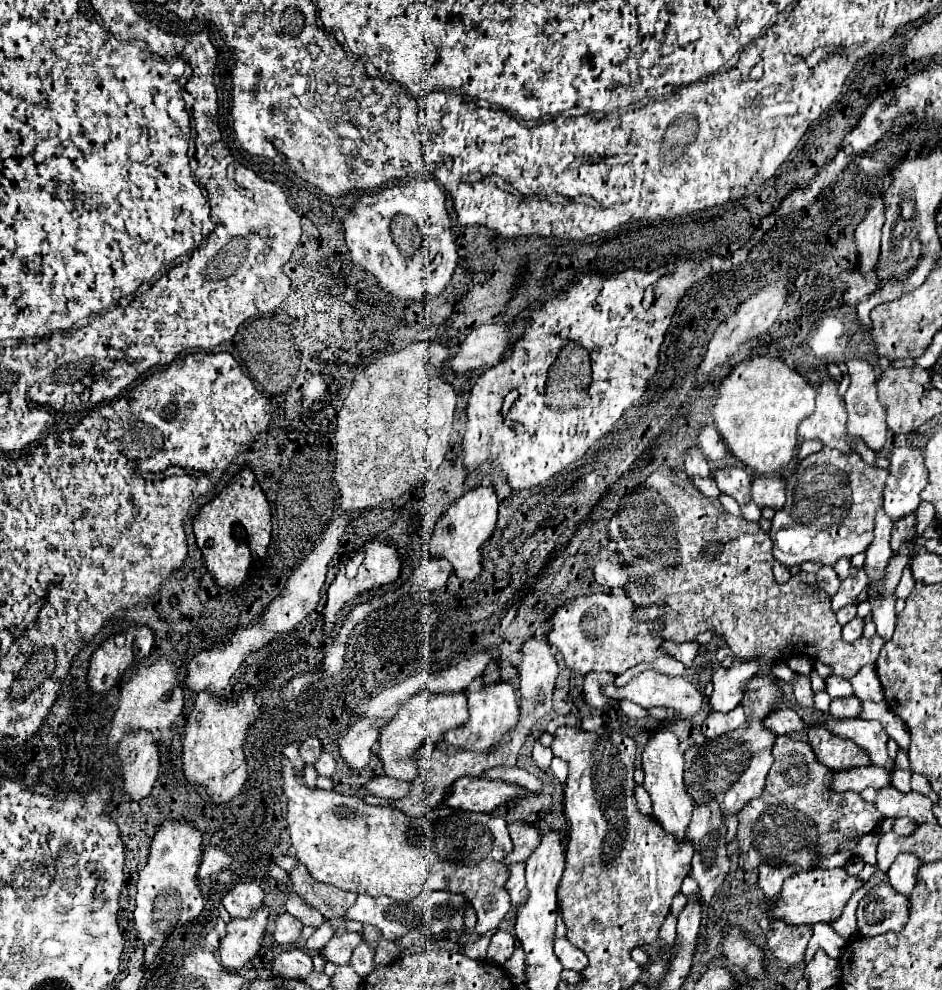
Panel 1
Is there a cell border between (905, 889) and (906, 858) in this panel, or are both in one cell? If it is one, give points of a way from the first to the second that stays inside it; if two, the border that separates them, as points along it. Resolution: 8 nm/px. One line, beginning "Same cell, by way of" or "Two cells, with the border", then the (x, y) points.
Same cell, by way of (907, 875)

